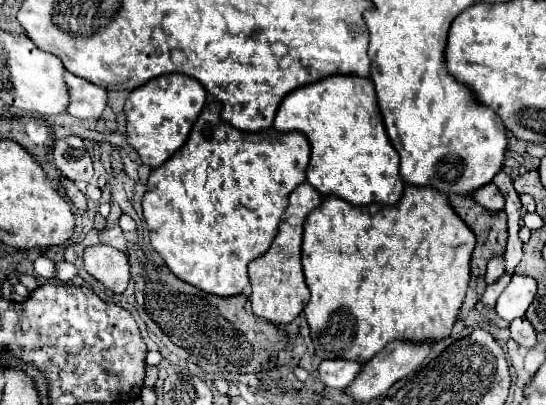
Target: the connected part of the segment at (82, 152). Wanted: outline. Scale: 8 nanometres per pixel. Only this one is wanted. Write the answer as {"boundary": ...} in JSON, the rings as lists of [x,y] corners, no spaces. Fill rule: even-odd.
{"boundary":[[[64,137],[54,143],[54,165],[74,183],[88,183],[92,179],[92,157],[86,149],[84,139],[80,137]]]}

